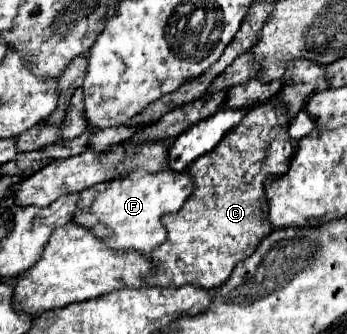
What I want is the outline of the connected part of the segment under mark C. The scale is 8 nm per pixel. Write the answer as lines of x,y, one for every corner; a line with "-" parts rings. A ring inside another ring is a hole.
290,60
286,64
284,88
274,96
276,104
264,102
254,106
212,152
190,164
188,174
194,178
196,190
178,212
162,216
168,238
150,252
152,260
158,264
158,272
146,280
148,286
180,288
184,284
194,284
218,288
230,278
232,268
256,250
260,240
272,232
264,182
266,178
286,174
296,154
298,144
288,134
290,120
306,108
310,94
326,88
330,88
326,66
314,64
312,60
-
270,114
274,114
276,126
270,126

